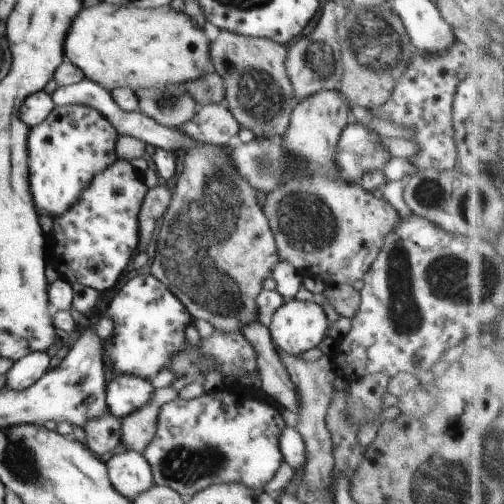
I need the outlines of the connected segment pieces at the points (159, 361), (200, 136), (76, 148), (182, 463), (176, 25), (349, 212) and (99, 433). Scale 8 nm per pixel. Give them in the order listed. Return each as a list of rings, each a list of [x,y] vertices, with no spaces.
[[[142,274],[141,276],[136,276],[136,278],[132,278],[132,280],[128,280],[122,288],[120,288],[120,292],[114,296],[111,300],[110,305],[108,306],[108,310],[106,310],[106,316],[110,316],[112,320],[114,320],[114,324],[116,324],[116,330],[114,330],[114,336],[108,340],[108,342],[103,342],[103,353],[104,360],[107,359],[112,362],[113,373],[117,374],[132,374],[132,376],[138,376],[139,378],[150,380],[154,378],[161,370],[163,370],[166,366],[170,364],[170,358],[172,358],[172,354],[185,350],[189,347],[188,342],[185,338],[186,336],[186,326],[188,324],[193,324],[194,320],[191,318],[190,314],[186,311],[186,308],[182,305],[182,302],[174,296],[174,294],[170,293],[170,290],[166,289],[166,286],[162,285],[162,282],[159,282],[152,274]]]
[[[211,103],[199,106],[194,117],[176,130],[195,141],[227,146],[237,142],[239,128],[225,103]]]
[[[67,105],[58,107],[48,114],[44,122],[32,126],[28,130],[26,150],[28,150],[28,184],[30,196],[34,202],[36,212],[53,218],[60,218],[74,202],[78,202],[80,195],[90,186],[96,174],[100,174],[117,162],[116,142],[119,132],[98,110],[87,105]]]
[[[212,391],[193,400],[176,398],[164,404],[158,414],[156,435],[142,452],[150,465],[155,485],[174,490],[184,500],[214,484],[238,483],[250,489],[263,490],[285,464],[278,444],[279,435],[286,426],[282,408],[279,405],[268,406],[258,400],[246,400],[246,404],[238,404],[239,401],[235,395],[227,392],[214,400]]]
[[[104,1],[83,7],[64,38],[64,56],[71,64],[82,70],[86,79],[96,82],[105,90],[124,87],[136,91],[158,86],[183,86],[206,73],[210,66],[210,44],[206,32],[192,22],[184,12],[176,12],[169,6],[154,9],[136,9],[117,6]]]
[[[340,89],[320,90],[318,94],[298,102],[290,114],[288,130],[281,139],[286,156],[296,160],[295,165],[302,168],[291,169],[278,188],[270,190],[259,200],[279,250],[278,258],[290,262],[302,276],[318,278],[326,286],[353,285],[363,279],[382,248],[382,240],[398,226],[398,212],[388,202],[364,190],[359,182],[344,182],[340,178],[336,153],[340,134],[350,122],[350,105]]]
[[[106,412],[82,426],[86,445],[98,458],[107,459],[121,448],[121,420]]]

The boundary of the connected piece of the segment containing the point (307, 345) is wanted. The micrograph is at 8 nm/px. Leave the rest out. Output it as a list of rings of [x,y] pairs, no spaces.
[[[313,301],[285,302],[272,316],[269,332],[277,352],[300,356],[317,347],[330,328],[324,310]]]

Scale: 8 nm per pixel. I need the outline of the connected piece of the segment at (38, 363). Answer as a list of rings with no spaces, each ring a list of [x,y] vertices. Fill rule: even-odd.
[[[38,351],[14,361],[6,372],[5,388],[16,392],[30,388],[48,371],[50,359],[47,352]]]

